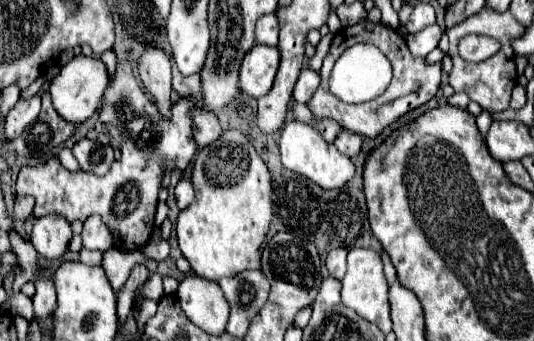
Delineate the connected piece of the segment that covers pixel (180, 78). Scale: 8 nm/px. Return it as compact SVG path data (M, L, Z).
M173 68L173 88L183 96L195 96L195 100L203 98L199 76L183 76L177 68Z

